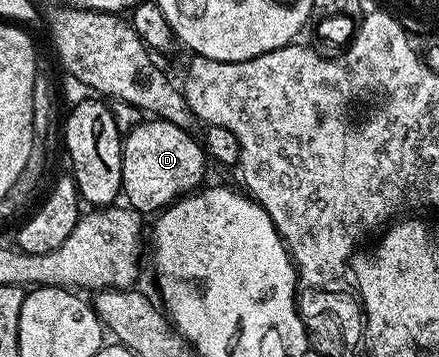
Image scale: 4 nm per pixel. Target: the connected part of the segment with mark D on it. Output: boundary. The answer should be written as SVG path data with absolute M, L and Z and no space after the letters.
M156 117L142 121L125 135L121 195L126 206L142 213L155 213L166 208L172 201L194 192L204 182L205 151L200 140L198 143L193 136L195 135L190 130L178 128L177 125Z

